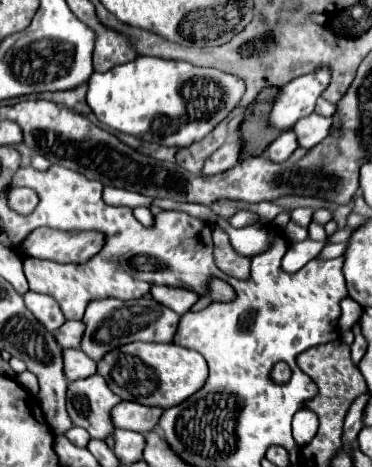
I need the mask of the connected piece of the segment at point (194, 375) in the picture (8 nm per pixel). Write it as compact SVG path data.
M132 342L104 356L98 362L98 374L106 378L110 390L122 400L132 400L166 410L184 402L204 386L208 378L208 366L196 350L182 348L178 344Z

